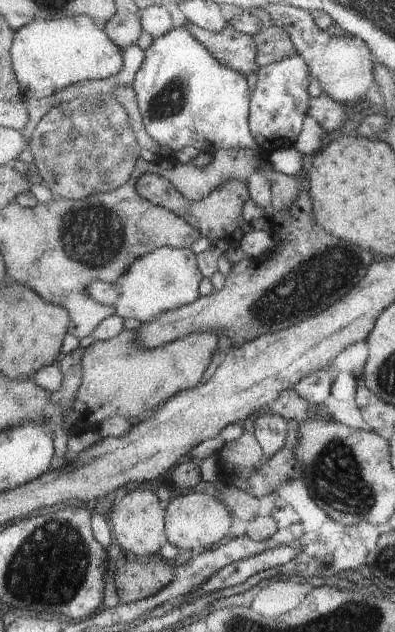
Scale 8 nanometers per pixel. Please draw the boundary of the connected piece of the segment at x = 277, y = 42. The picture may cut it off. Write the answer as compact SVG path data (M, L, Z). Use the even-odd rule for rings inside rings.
M275 25L264 27L258 35L254 36L254 39L256 47L259 48L256 57L259 67L297 54L290 36Z

